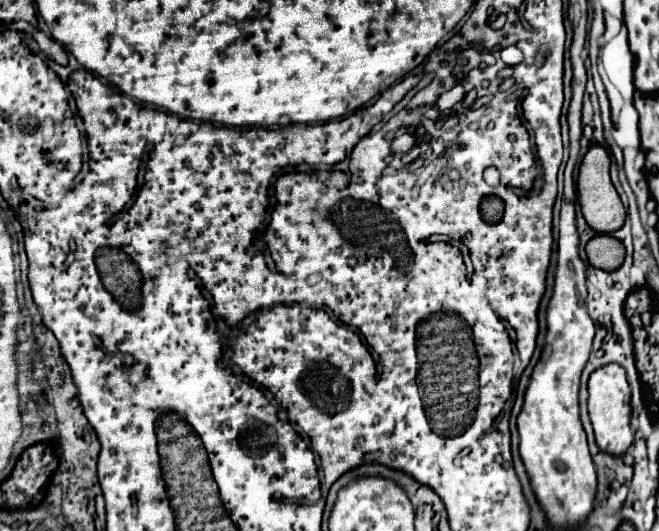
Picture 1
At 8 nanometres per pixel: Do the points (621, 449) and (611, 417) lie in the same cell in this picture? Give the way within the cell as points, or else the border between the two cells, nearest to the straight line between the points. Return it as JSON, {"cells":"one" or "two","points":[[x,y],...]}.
{"cells":"one","points":[[617,433]]}

